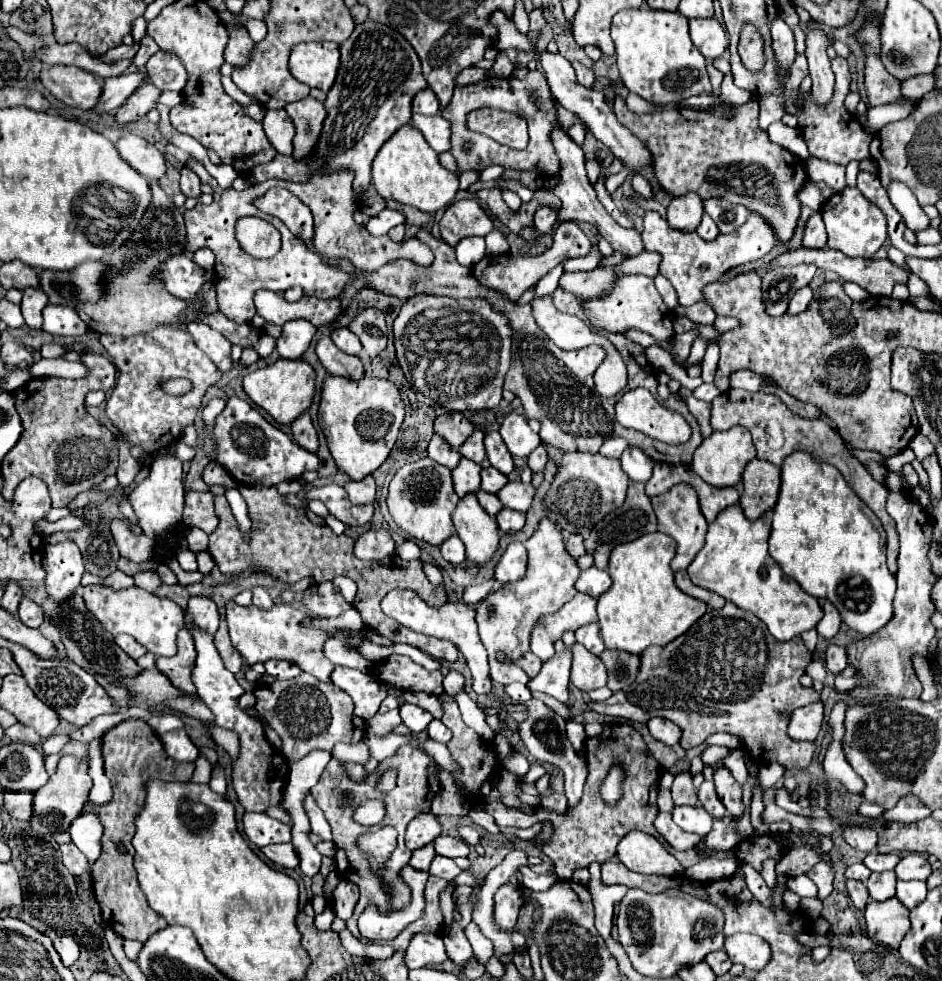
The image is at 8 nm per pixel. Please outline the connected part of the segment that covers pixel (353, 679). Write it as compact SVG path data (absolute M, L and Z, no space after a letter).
M335 666L335 670L331 672L331 682L353 698L355 714L363 720L373 718L379 710L379 704L387 698L387 688L383 682L353 668Z

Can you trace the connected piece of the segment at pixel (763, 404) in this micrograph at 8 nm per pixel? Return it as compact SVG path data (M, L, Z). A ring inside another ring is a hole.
M731 388L725 394L717 396L711 402L711 428L713 430L729 430L733 426L745 426L751 434L753 434L753 444L757 448L757 458L761 460L769 460L775 466L783 466L783 460L791 454L791 452L809 452L813 458L827 462L831 466L835 466L843 478L847 480L847 484L855 490L855 494L877 514L877 518L881 520L885 532L887 532L887 566L889 570L895 574L897 572L897 554L899 554L899 538L897 538L897 530L895 530L895 522L893 518L887 514L885 510L885 500L889 496L889 490L885 484L877 482L875 478L871 478L871 472L867 470L867 466L863 466L845 446L845 440L841 438L841 434L837 430L833 430L827 422L823 420L809 420L803 416L793 414L779 396L773 394L749 394L745 390L737 390ZM773 428L781 430L781 444L771 442L769 430Z

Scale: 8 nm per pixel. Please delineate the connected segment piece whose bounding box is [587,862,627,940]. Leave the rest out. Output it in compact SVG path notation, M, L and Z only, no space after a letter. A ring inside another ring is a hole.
M593 862L589 866L591 880L587 884L591 896L593 896L593 906L595 906L595 928L597 932L607 940L611 938L611 928L613 928L613 904L625 896L625 886L601 886L601 876L599 876L601 864Z

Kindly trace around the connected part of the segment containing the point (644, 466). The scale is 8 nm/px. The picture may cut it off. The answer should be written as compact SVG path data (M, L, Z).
M627 448L625 454L621 456L621 464L623 464L623 472L629 476L629 480L633 482L641 482L645 484L651 478L653 472L653 460L649 456L645 456L641 450L637 448Z

